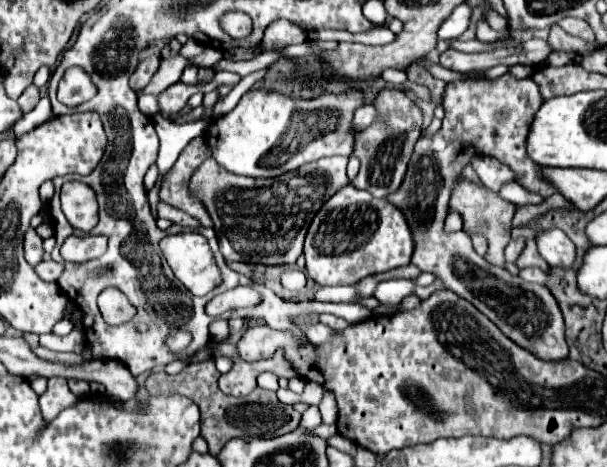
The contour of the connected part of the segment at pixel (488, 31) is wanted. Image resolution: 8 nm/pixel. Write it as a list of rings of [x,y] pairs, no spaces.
[[[480,22],[478,24],[478,28],[476,28],[476,38],[480,38],[482,42],[494,42],[494,40],[498,40],[498,38],[506,38],[508,36],[508,32],[506,30],[492,30],[490,26],[488,26],[488,22]]]

